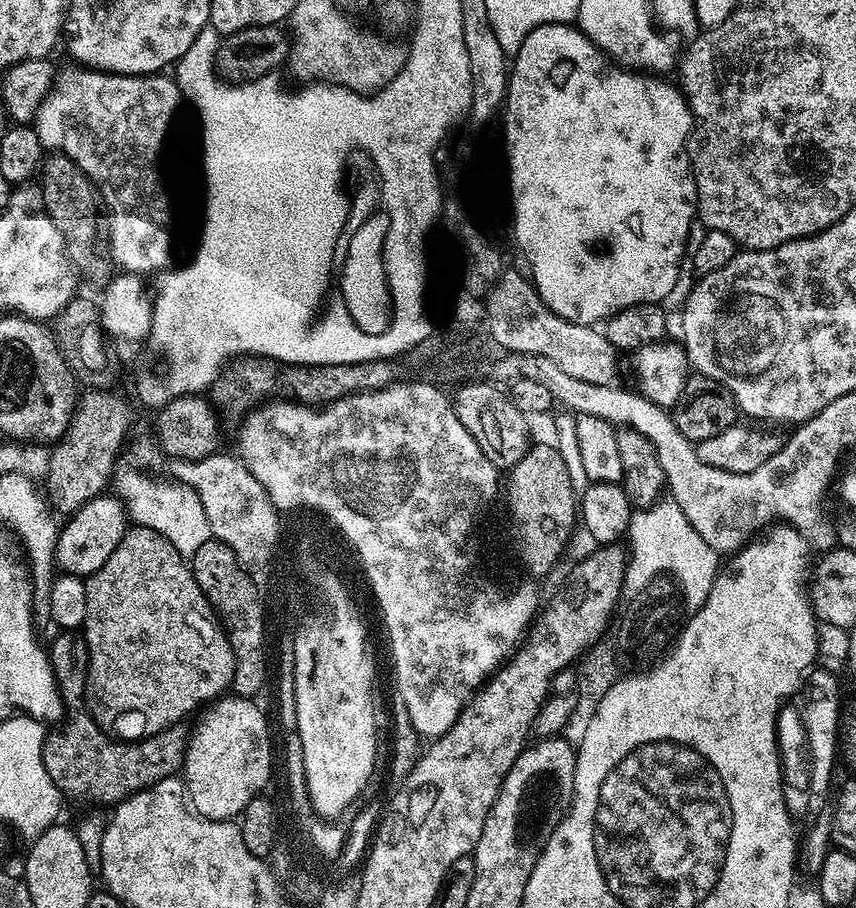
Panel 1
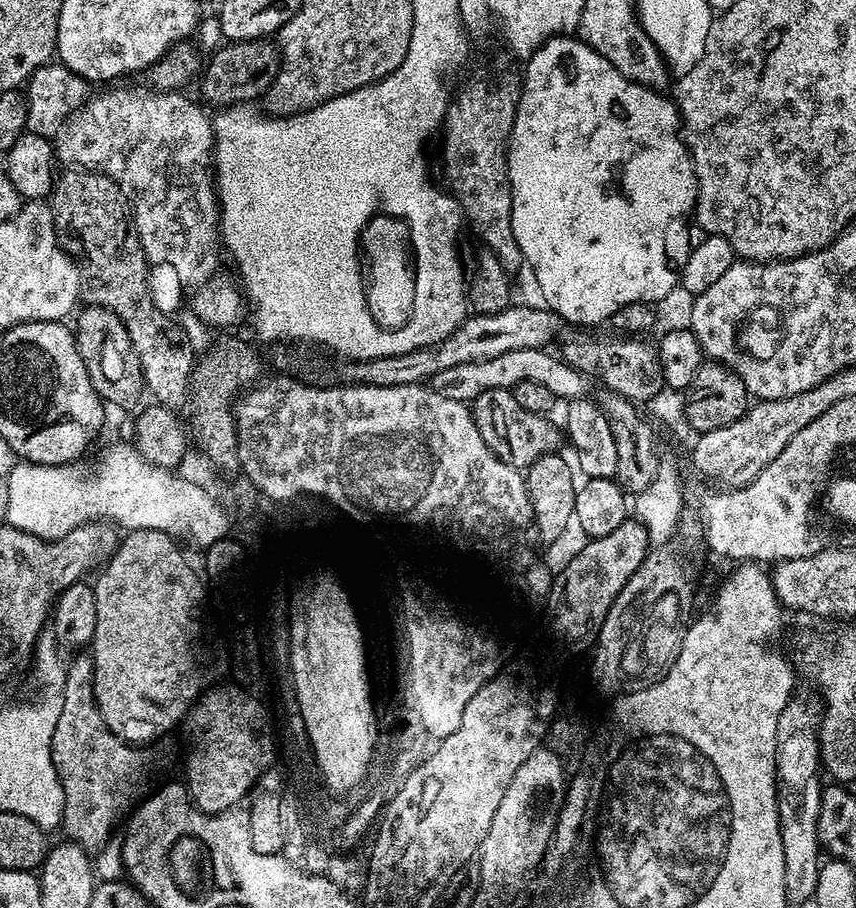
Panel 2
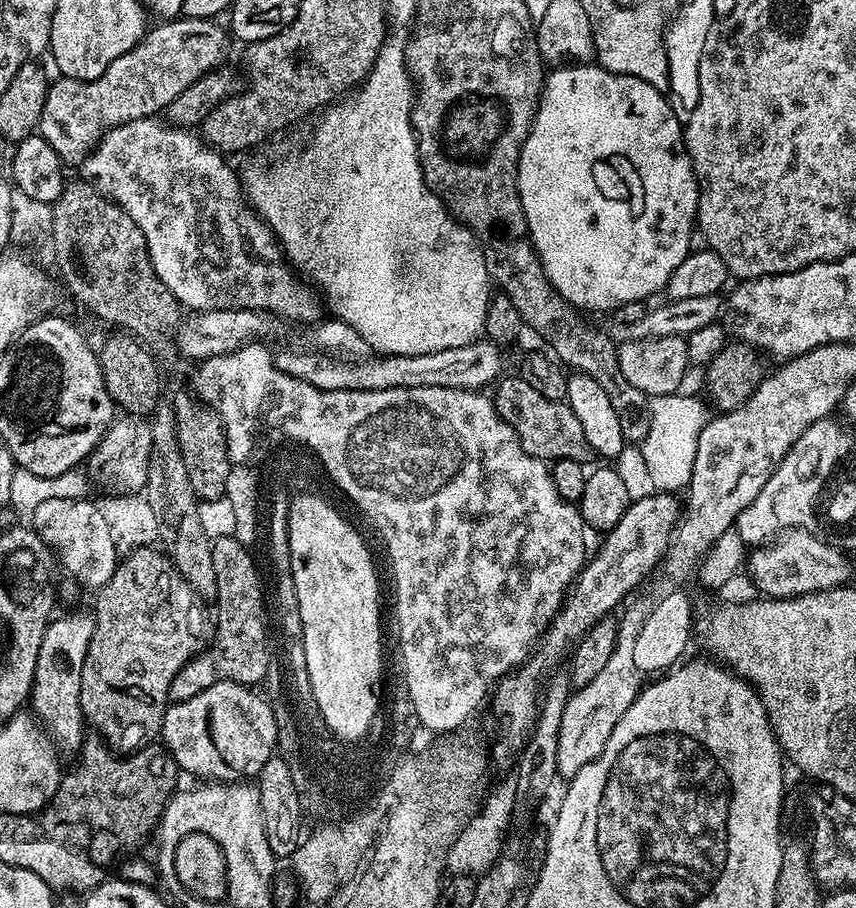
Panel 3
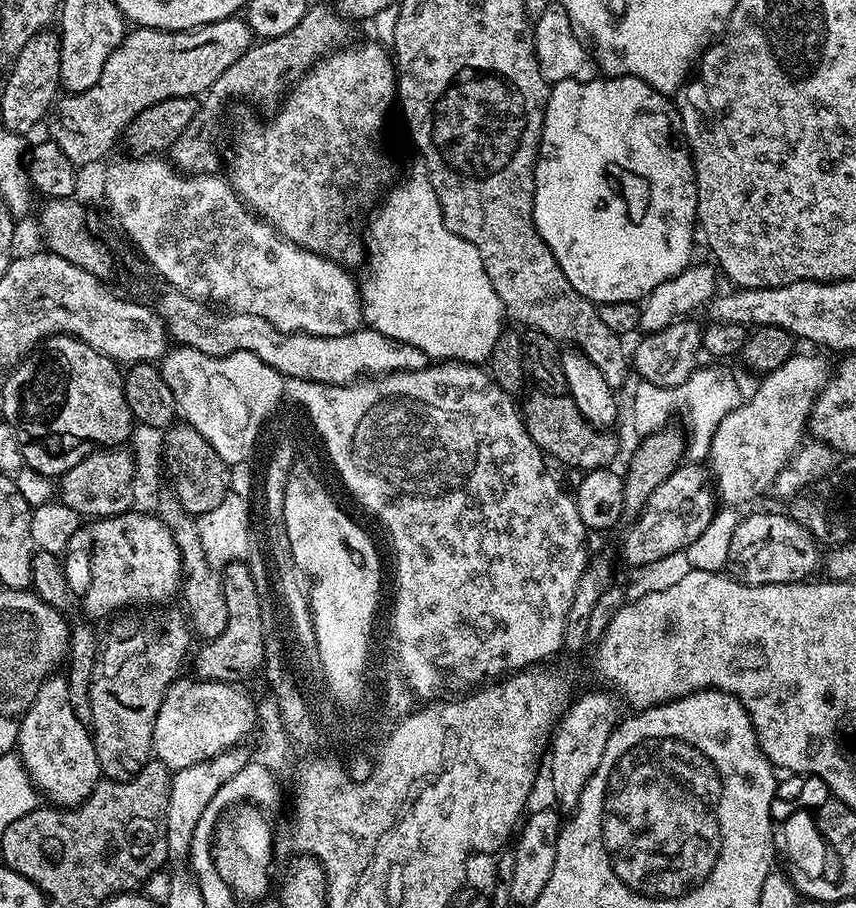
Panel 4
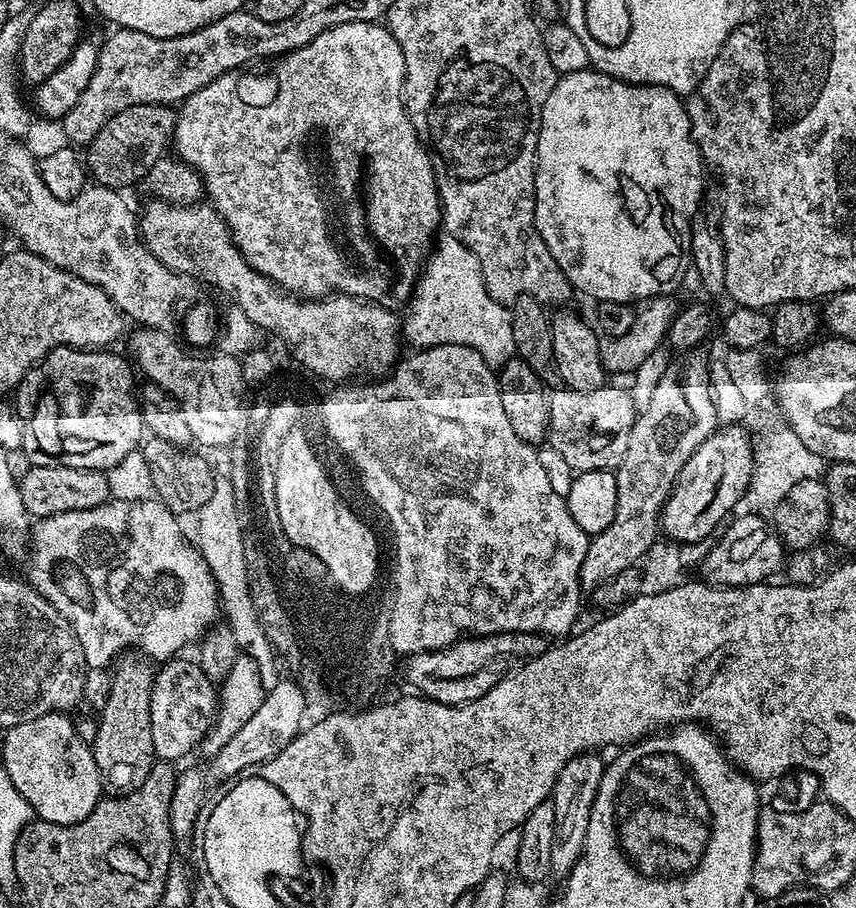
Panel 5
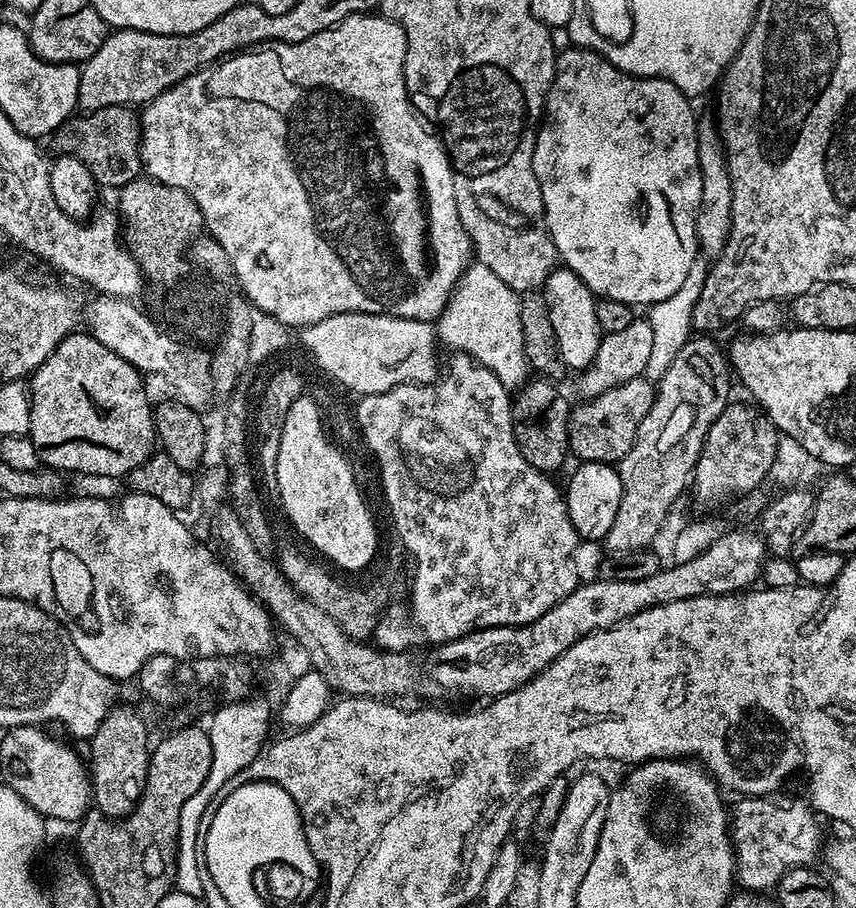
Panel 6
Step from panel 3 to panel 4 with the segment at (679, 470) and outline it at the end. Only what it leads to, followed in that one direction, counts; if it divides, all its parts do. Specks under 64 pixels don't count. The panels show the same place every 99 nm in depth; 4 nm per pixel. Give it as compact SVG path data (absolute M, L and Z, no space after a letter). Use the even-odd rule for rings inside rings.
M714 362L712 364L714 365L701 365L683 389L665 389L641 380L636 382L630 419L634 422L635 429L641 438L665 427L671 421L669 418L674 410L686 412L688 428L686 427L685 457L691 463L700 464L707 461L718 423L722 422L727 414L732 413L744 401L738 390L736 372L722 365L725 363Z

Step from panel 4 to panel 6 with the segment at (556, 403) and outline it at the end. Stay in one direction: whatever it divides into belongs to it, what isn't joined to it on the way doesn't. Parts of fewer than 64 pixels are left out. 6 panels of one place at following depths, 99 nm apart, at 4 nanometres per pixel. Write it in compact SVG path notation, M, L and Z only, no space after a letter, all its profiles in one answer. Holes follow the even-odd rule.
M635 376L630 378L630 382L622 382L602 394L585 399L585 404L580 404L571 409L568 418L568 450L573 457L577 456L577 461L589 464L611 464L615 465L634 446L635 434L639 424L646 414L650 413L651 406L654 405L657 385L649 377Z

